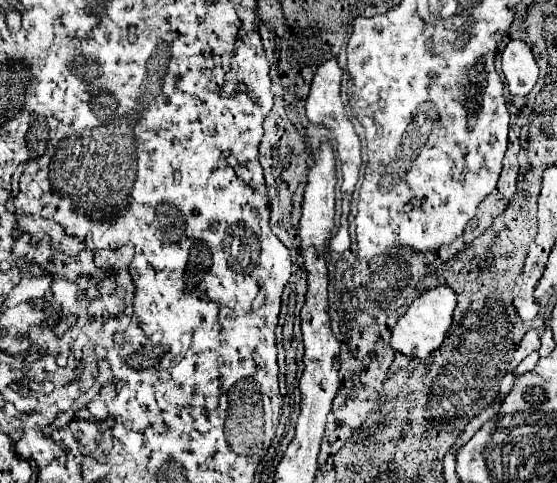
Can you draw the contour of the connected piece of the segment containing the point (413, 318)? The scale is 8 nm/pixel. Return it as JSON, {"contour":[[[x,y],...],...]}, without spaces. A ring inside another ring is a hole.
{"contour":[[[441,285],[441,287],[433,287],[425,293],[421,293],[407,309],[407,313],[395,323],[395,327],[391,329],[391,341],[389,345],[393,347],[393,351],[407,355],[407,357],[417,357],[417,359],[427,359],[431,355],[431,351],[435,351],[443,339],[445,339],[445,331],[451,327],[451,317],[453,317],[453,309],[457,305],[457,295],[453,289]]]}

